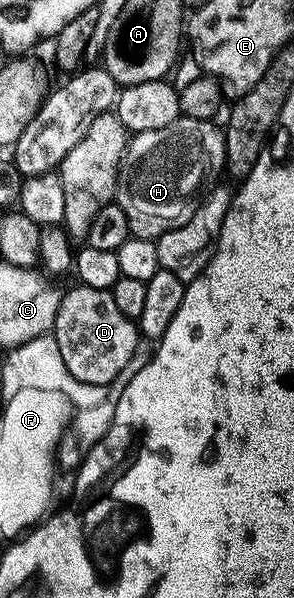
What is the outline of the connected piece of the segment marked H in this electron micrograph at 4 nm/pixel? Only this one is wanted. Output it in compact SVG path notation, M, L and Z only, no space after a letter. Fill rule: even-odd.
M180 117L165 125L165 129L141 131L130 136L115 178L113 202L125 209L125 217L129 217L129 229L134 238L157 241L165 233L185 225L185 221L189 221L189 217L193 217L193 213L201 206L205 193L220 182L219 171L221 175L225 167L225 135L215 125L209 119Z

